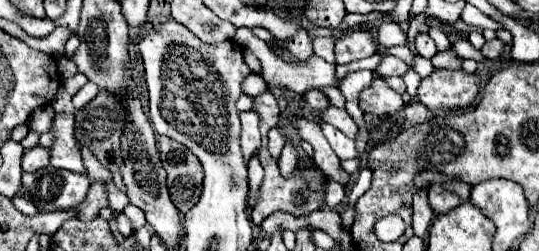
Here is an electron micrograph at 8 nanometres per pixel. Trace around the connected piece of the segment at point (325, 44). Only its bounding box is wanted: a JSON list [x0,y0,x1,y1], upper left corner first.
[314,37,336,65]

